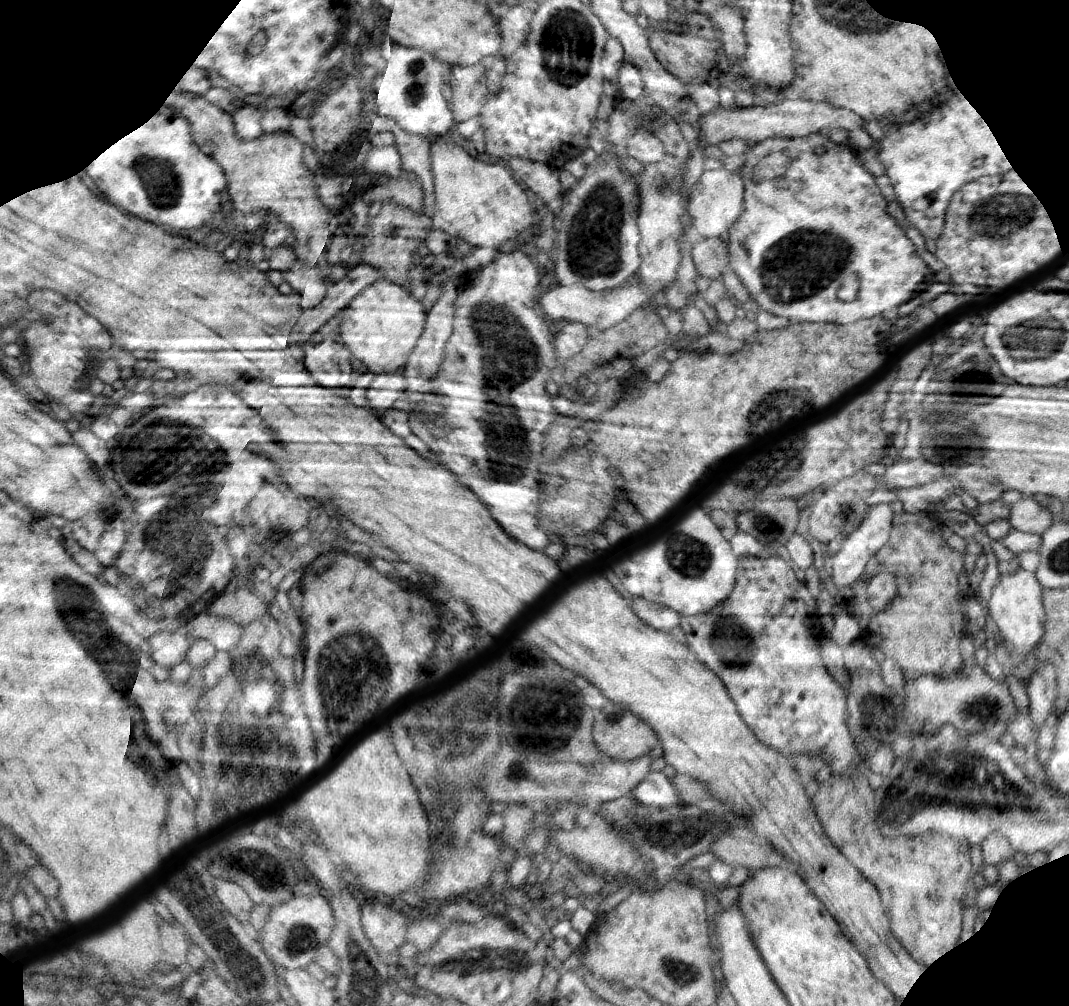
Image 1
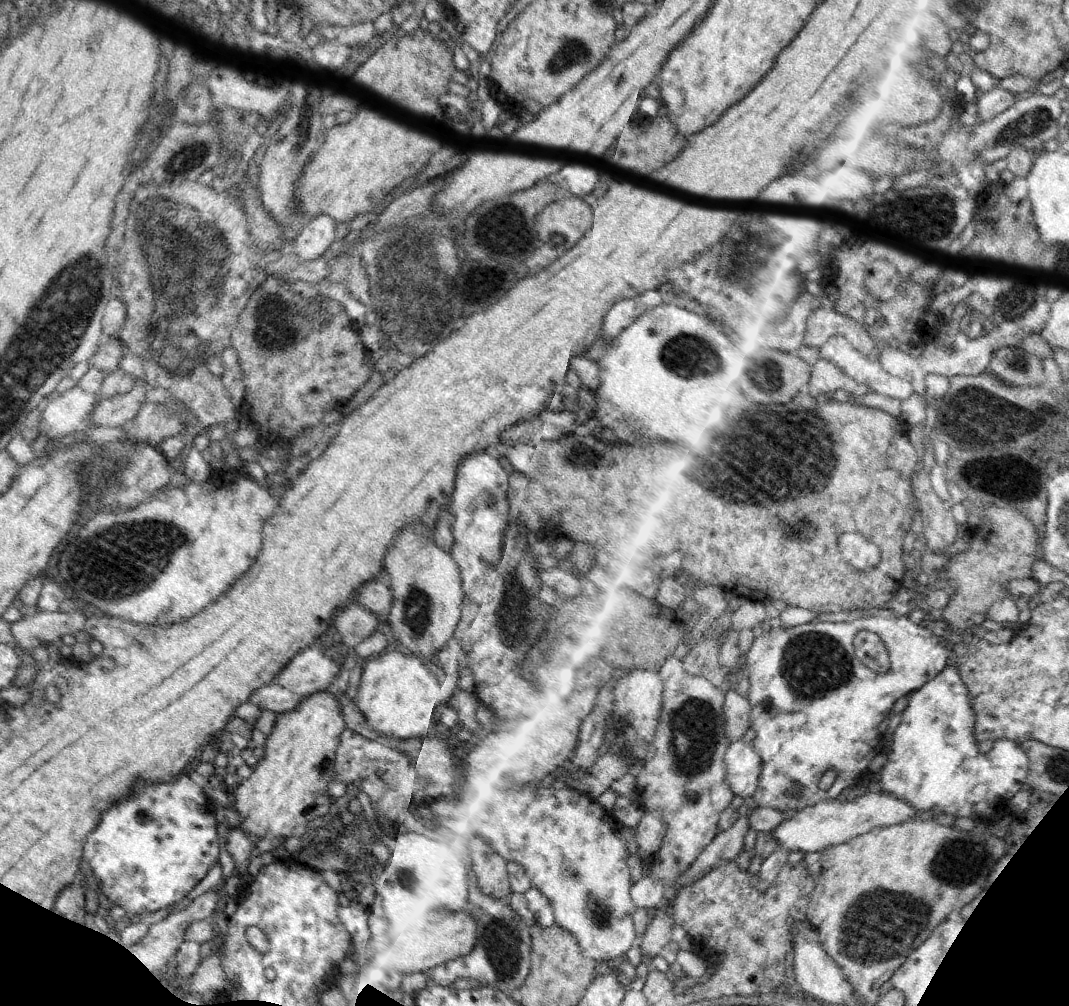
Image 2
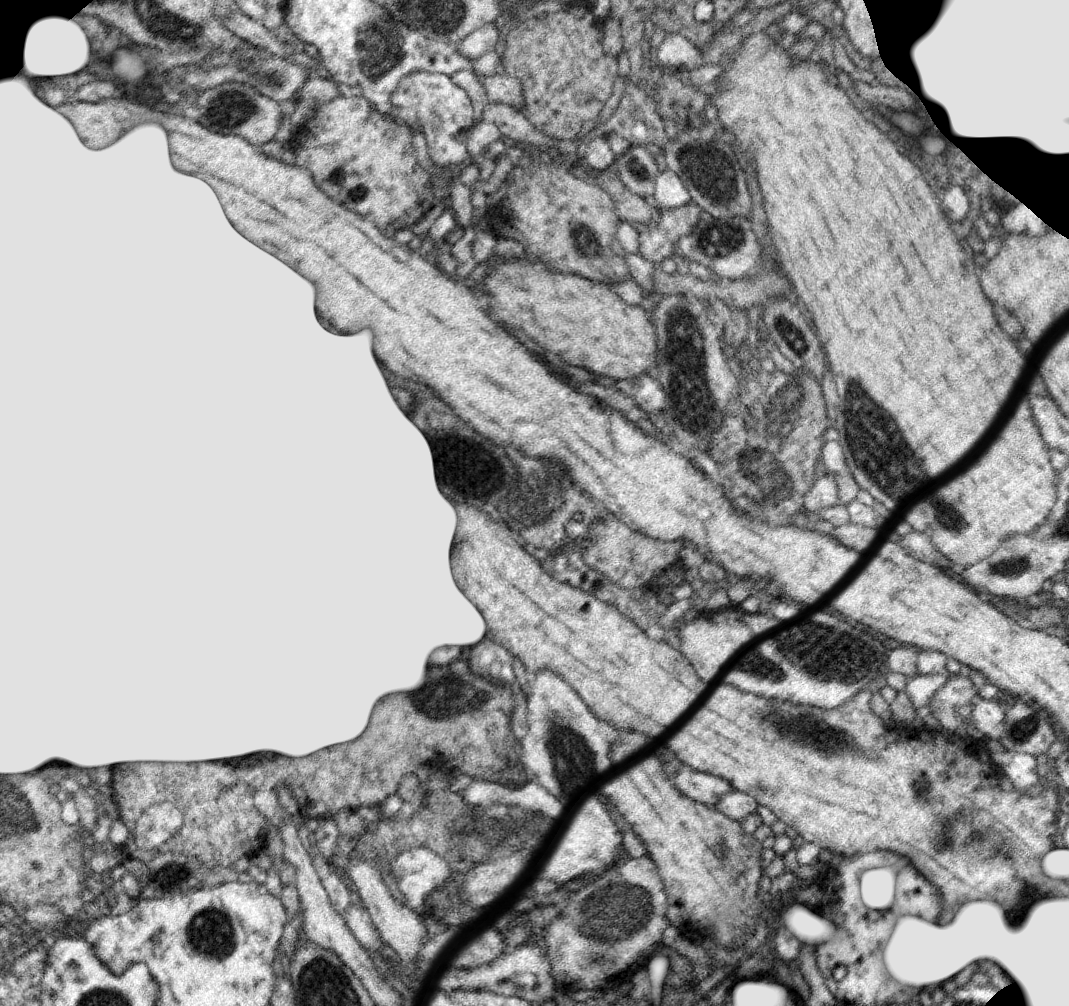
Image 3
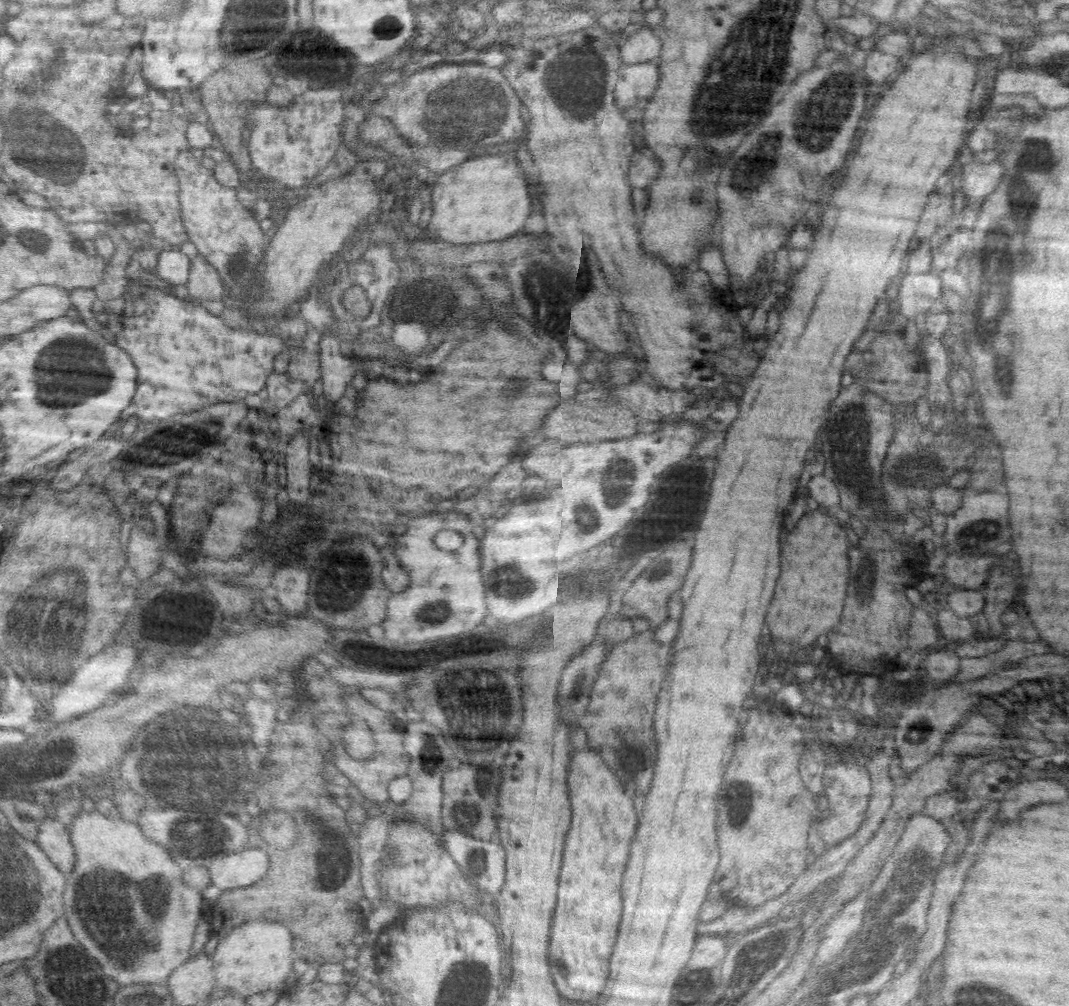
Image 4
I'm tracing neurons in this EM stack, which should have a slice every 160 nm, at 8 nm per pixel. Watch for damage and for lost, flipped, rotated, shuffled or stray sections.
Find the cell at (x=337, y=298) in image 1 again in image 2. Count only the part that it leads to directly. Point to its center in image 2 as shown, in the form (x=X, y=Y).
(x=274, y=698)

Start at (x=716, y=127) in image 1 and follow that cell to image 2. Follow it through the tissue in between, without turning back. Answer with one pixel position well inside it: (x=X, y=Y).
(x=813, y=827)

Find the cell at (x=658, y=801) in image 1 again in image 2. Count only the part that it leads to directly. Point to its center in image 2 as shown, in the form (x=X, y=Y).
(x=577, y=177)

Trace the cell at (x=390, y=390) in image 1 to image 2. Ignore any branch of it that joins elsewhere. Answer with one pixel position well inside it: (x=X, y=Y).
(x=354, y=622)

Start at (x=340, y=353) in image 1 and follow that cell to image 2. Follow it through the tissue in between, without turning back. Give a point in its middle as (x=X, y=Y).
(x=310, y=671)

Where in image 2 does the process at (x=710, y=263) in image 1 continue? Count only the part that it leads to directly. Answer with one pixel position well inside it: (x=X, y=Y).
(x=737, y=711)

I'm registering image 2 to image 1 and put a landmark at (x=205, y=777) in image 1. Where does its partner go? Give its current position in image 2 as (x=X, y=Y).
(x=136, y=276)

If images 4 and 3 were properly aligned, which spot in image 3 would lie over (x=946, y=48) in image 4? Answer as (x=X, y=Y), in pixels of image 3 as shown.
(x=963, y=632)

